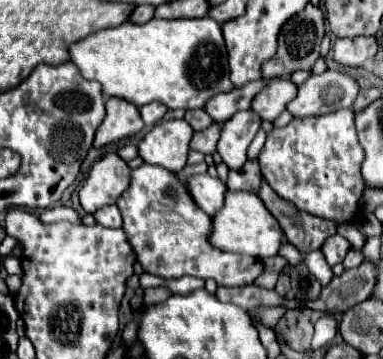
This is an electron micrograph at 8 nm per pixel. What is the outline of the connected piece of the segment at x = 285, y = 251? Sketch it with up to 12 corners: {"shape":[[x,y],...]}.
{"shape":[[291,243],[283,244],[279,255],[292,265],[302,260],[302,254]]}

